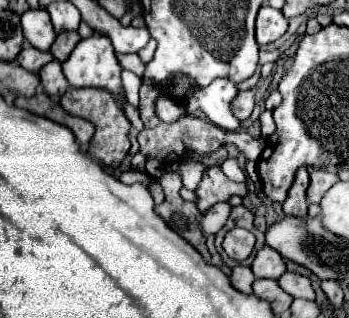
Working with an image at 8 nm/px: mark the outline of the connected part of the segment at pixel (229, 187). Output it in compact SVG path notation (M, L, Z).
M209 167L197 189L199 195L197 207L201 213L205 213L211 205L219 201L227 201L231 195L245 197L247 193L249 193L247 183L235 183L221 171L221 167Z

